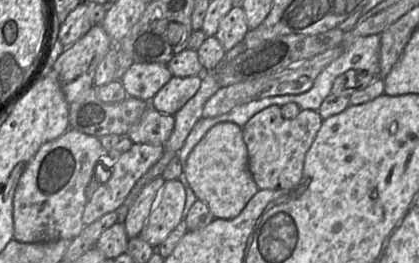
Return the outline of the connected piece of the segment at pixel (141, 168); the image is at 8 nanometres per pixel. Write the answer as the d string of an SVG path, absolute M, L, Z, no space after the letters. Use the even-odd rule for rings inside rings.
M133 143L128 151L123 153L113 162L111 177L109 180L97 188L93 196L87 201L82 215L82 222L84 225L90 225L103 215L112 211L117 211L117 209L125 201L136 182L159 161L164 151L165 145L163 144Z

